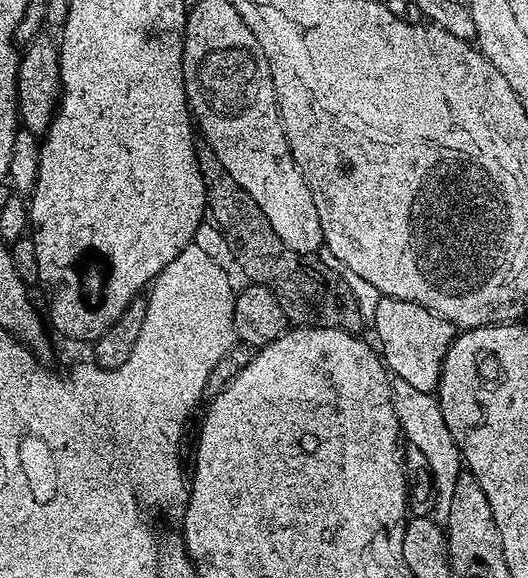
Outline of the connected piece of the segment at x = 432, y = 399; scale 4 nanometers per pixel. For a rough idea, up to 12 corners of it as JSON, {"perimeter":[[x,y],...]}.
{"perimeter":[[394,378],[405,441],[434,473],[435,522],[445,523],[462,454],[434,394]]}

